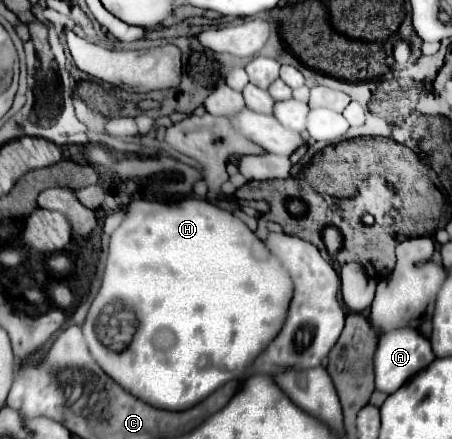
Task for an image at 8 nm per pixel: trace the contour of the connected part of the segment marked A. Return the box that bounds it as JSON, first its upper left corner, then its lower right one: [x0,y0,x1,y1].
[375,328,433,394]

